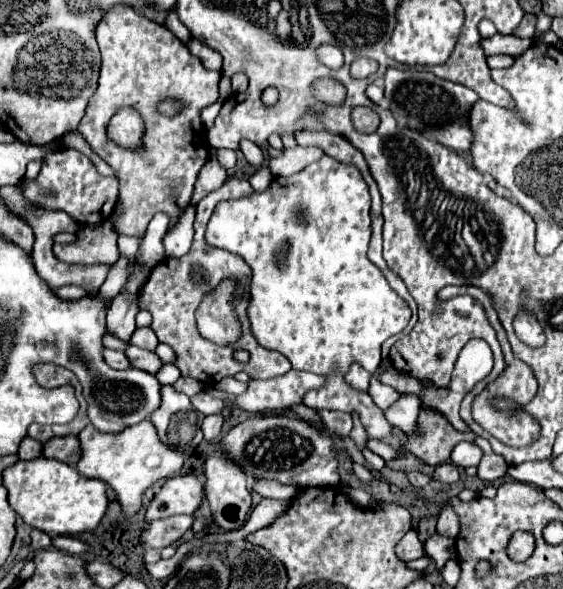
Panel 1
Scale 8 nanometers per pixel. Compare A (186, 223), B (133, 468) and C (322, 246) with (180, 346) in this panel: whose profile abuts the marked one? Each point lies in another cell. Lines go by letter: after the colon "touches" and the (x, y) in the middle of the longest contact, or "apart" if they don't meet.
A: touches (192, 239)
B: apart
C: touches (249, 280)

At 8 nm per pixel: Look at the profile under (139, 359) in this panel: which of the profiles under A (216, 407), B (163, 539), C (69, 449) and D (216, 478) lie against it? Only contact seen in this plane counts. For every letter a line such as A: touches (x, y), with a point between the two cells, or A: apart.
A: apart
B: apart
C: apart
D: apart

